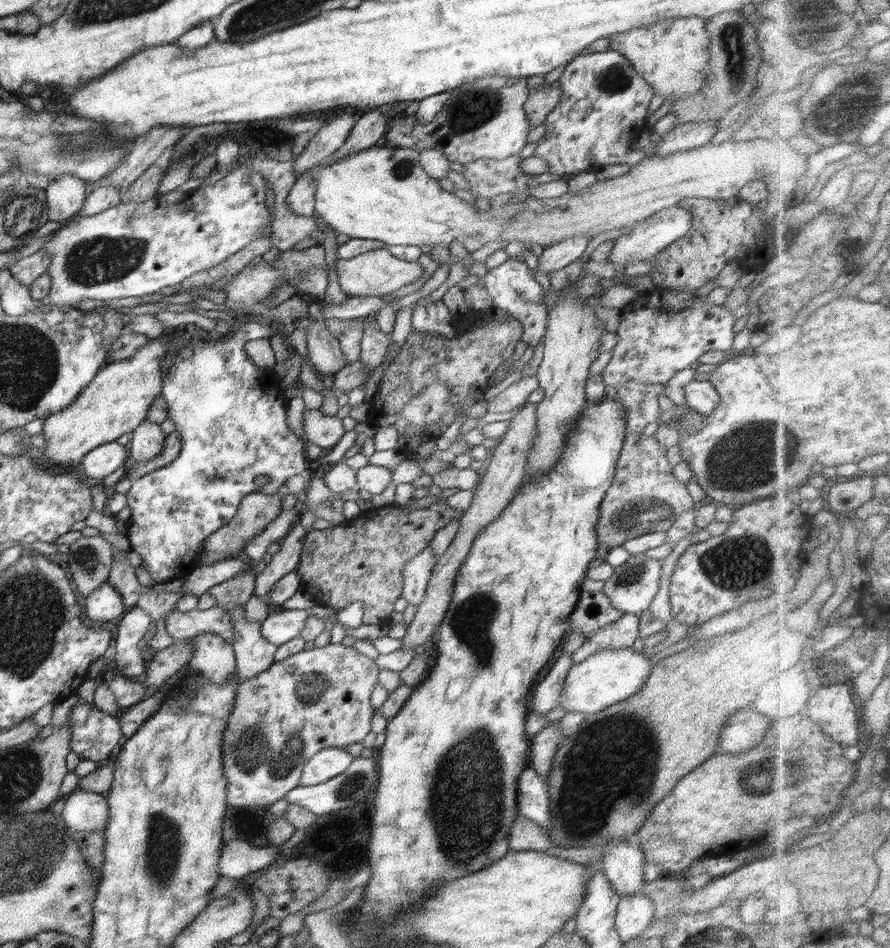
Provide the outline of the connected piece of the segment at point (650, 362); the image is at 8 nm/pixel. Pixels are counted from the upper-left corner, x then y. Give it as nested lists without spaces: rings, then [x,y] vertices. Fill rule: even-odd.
[[[657,287],[649,293],[640,292],[636,300],[621,310],[620,324],[616,328],[618,342],[612,349],[612,357],[601,372],[605,386],[615,386],[617,389],[631,380],[662,384],[668,382],[676,372],[697,365],[697,360],[709,350],[719,350],[727,355],[733,353],[732,342],[736,333],[732,326],[737,321],[737,314],[731,313],[724,307],[706,304],[704,297],[671,287]]]

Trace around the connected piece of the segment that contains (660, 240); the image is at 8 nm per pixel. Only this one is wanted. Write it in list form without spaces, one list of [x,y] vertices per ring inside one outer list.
[[[682,204],[660,211],[647,217],[646,220],[638,222],[630,230],[630,234],[624,234],[614,241],[614,248],[607,256],[607,260],[613,262],[617,268],[628,264],[640,262],[640,260],[650,260],[652,256],[657,255],[661,250],[668,248],[674,242],[684,238],[688,230],[692,228],[692,217],[690,212]]]

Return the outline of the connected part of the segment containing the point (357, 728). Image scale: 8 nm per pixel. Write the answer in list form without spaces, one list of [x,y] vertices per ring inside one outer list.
[[[329,643],[324,648],[315,647],[275,661],[265,672],[240,682],[222,739],[222,768],[228,779],[227,804],[272,805],[285,798],[290,790],[300,787],[303,766],[320,750],[362,743],[370,732],[376,712],[370,704],[370,694],[379,683],[378,678],[379,670],[374,660],[342,643]]]

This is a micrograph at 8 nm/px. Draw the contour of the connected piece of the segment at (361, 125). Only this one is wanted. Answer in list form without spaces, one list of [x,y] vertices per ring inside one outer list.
[[[376,110],[364,114],[362,118],[357,118],[350,130],[349,138],[334,154],[331,154],[332,159],[348,157],[349,154],[383,143],[388,120],[389,118],[384,118]]]

